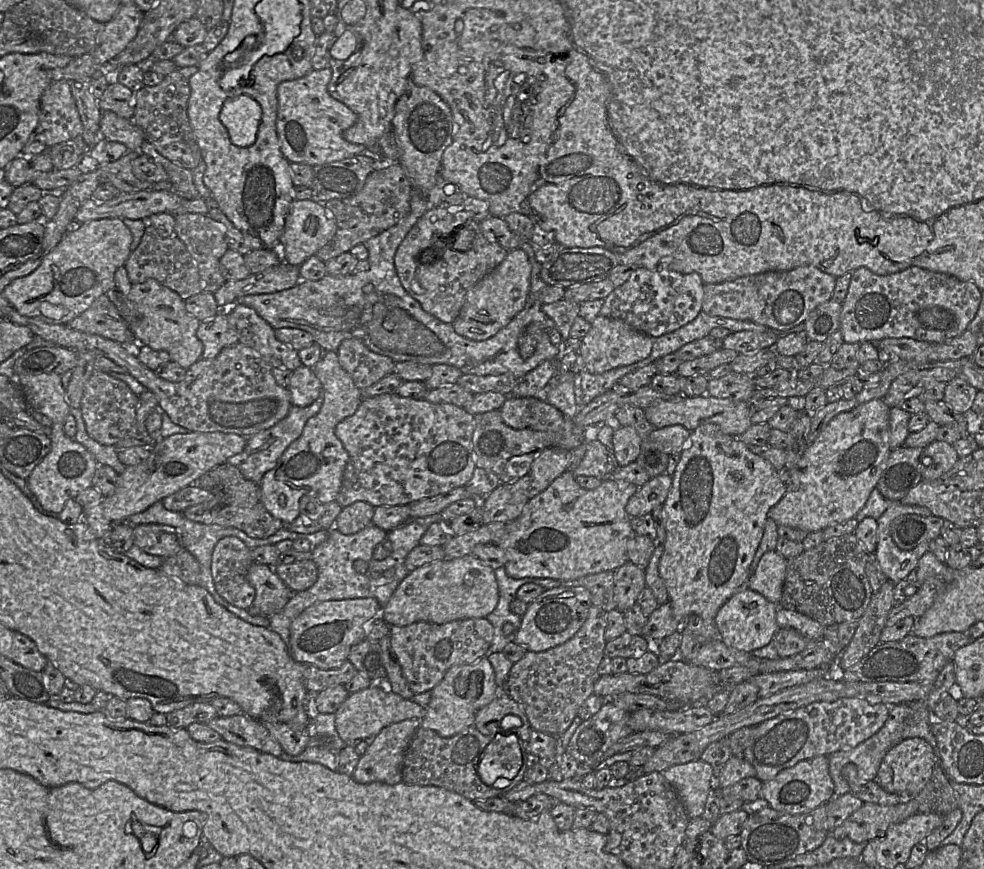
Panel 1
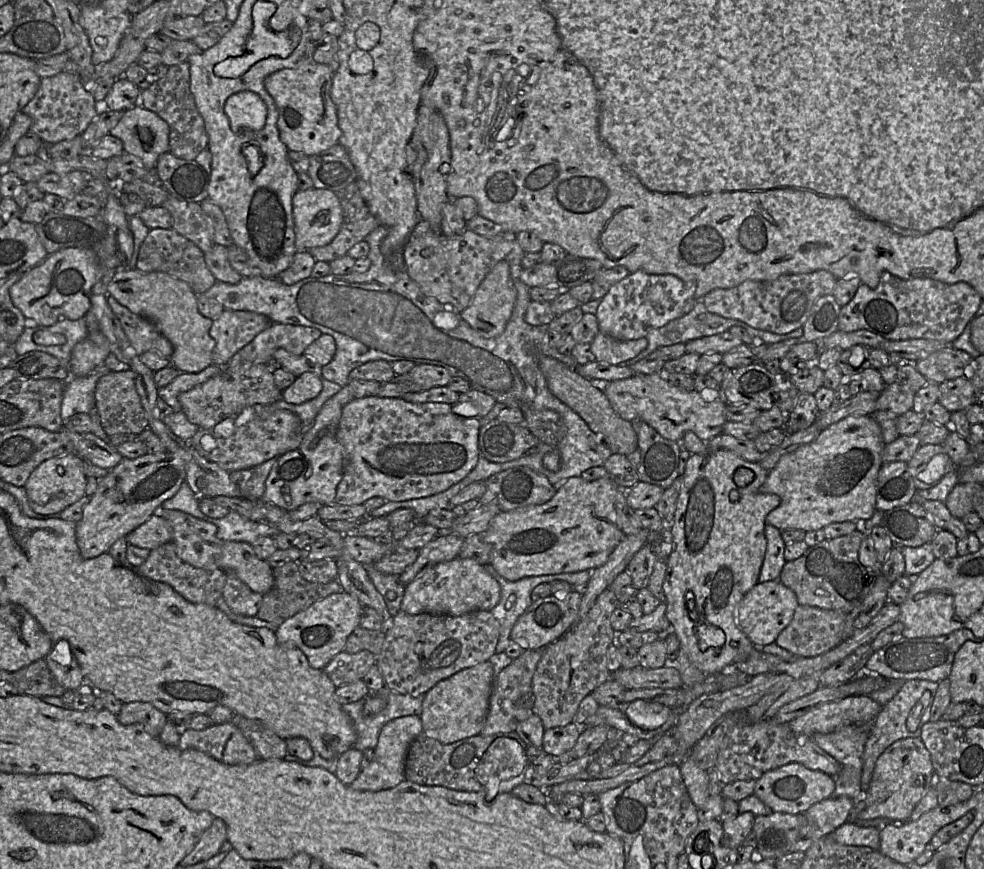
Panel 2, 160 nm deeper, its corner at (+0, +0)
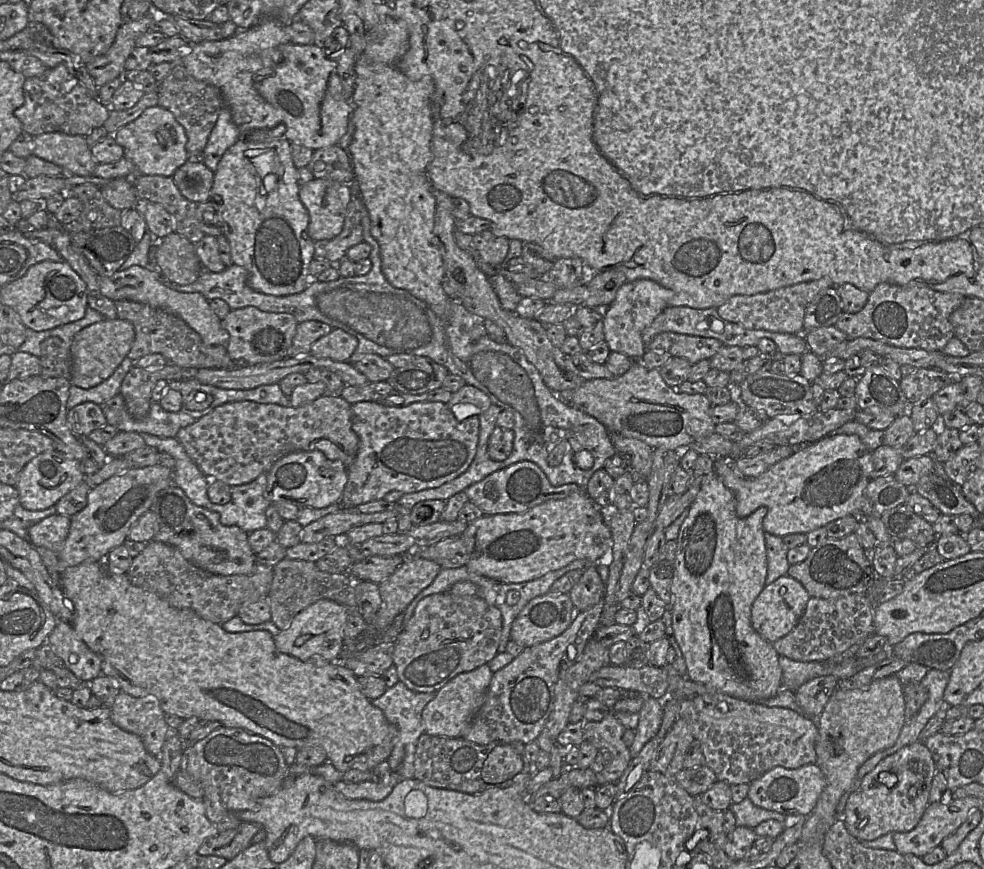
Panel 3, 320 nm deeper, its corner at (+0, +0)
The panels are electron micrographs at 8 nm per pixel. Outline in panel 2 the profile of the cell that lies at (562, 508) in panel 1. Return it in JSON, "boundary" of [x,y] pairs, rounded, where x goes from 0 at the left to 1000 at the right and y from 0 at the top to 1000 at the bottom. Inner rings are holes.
{"boundary":[[[590,548],[579,549],[564,560],[564,570],[555,579],[508,589],[490,614],[498,629],[498,649],[514,667],[525,669],[539,663],[604,656],[617,647],[620,638],[635,618],[625,586],[626,570],[631,562],[621,549],[605,554],[595,554]]]}

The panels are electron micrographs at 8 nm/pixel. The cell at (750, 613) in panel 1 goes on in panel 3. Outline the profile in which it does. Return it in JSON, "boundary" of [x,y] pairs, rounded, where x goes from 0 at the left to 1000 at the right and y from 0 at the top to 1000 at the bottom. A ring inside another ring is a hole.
{"boundary":[[[794,663],[784,672],[777,673],[763,699],[763,718],[777,736],[787,740],[800,731],[816,708],[823,685],[809,666]]]}

